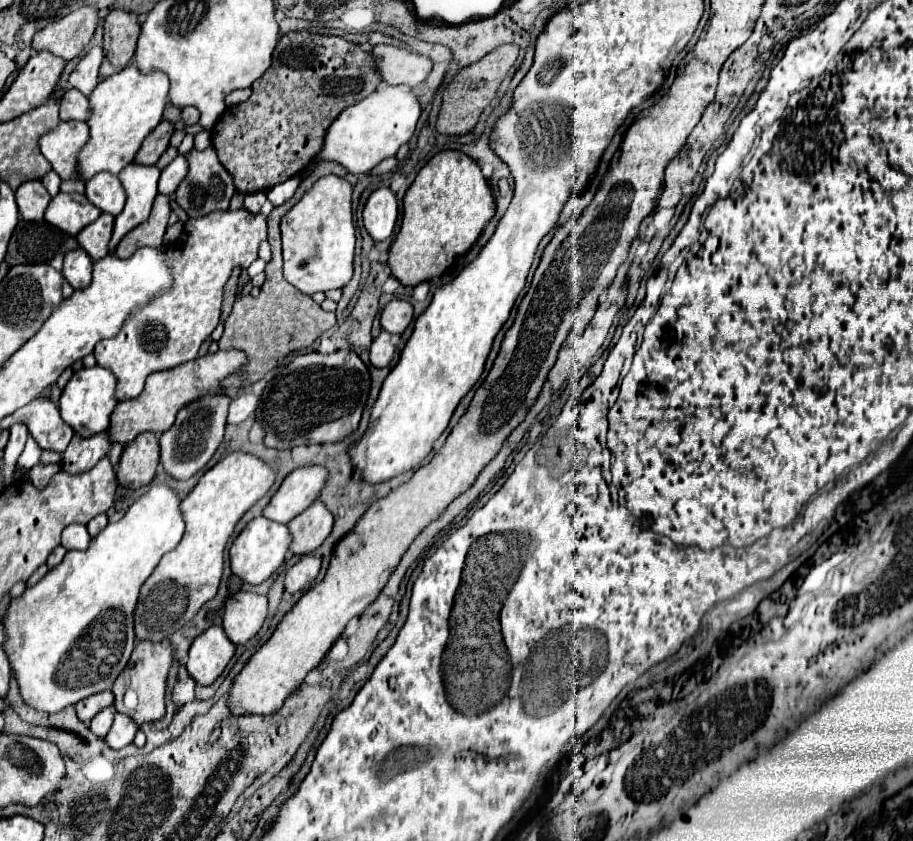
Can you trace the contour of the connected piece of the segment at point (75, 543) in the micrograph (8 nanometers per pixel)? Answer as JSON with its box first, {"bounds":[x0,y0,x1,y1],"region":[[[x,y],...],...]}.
{"bounds":[61,524,91,550],"region":[[[71,524],[63,530],[61,544],[67,550],[85,550],[89,546],[89,540],[91,540],[91,536],[83,524]]]}

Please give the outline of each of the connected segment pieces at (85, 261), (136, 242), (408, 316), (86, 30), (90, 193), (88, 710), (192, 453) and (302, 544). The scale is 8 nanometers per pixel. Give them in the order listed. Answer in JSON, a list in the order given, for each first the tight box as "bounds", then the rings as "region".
[{"bounds":[63,248,93,290],"region":[[[77,248],[65,254],[63,276],[75,290],[83,290],[91,284],[91,268],[93,268],[93,260],[87,256],[85,250]]]},{"bounds":[115,194,171,258],"region":[[[157,194],[155,206],[153,206],[147,222],[139,224],[135,230],[131,230],[131,234],[127,234],[119,242],[119,246],[115,248],[115,256],[117,258],[129,258],[131,254],[135,254],[137,248],[143,248],[143,246],[159,248],[159,246],[163,246],[163,236],[165,236],[169,212],[171,212],[169,196]]]},{"bounds":[381,298,413,334],"region":[[[393,298],[381,312],[381,328],[389,334],[401,334],[413,320],[413,306],[407,300]]]},{"bounds":[33,6,97,60],"region":[[[83,6],[69,16],[47,24],[33,36],[37,52],[51,52],[63,60],[71,60],[83,52],[97,26],[97,10]]]},{"bounds":[85,172,125,216],"region":[[[99,172],[85,182],[85,196],[101,210],[117,216],[125,206],[125,190],[115,174]]]},{"bounds":[75,690,113,722],"region":[[[105,690],[105,692],[99,692],[91,698],[85,698],[83,702],[77,702],[75,704],[75,710],[77,710],[77,718],[81,722],[91,722],[91,718],[95,714],[99,714],[103,708],[111,706],[113,704],[113,694],[111,690]]]},{"bounds":[159,392,231,480],"region":[[[215,392],[215,394],[199,396],[195,402],[189,402],[183,410],[179,410],[175,424],[167,432],[163,432],[159,438],[161,464],[171,478],[189,480],[195,472],[199,472],[211,460],[215,450],[223,442],[229,402],[231,402],[229,394]]]},{"bounds":[287,500,333,556],"region":[[[315,500],[307,510],[295,516],[287,524],[287,528],[291,534],[289,550],[293,554],[303,556],[319,548],[325,542],[325,538],[331,534],[333,514],[319,500]]]}]

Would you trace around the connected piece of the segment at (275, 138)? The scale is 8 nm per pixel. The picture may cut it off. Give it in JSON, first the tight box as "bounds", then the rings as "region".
{"bounds":[211,32,379,192],"region":[[[313,32],[281,36],[271,68],[253,82],[249,100],[227,108],[211,130],[217,156],[233,176],[237,190],[265,192],[303,172],[321,150],[331,122],[347,106],[369,96],[379,82],[371,54],[359,44]]]}

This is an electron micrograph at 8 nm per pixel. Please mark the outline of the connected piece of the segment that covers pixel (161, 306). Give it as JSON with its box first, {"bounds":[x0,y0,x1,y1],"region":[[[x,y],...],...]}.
{"bounds":[93,208,267,400],"region":[[[247,208],[215,210],[213,214],[185,222],[181,236],[165,248],[167,264],[173,274],[171,290],[153,298],[147,306],[139,306],[117,336],[101,340],[95,346],[93,354],[97,364],[109,368],[117,378],[117,400],[137,398],[149,374],[197,358],[201,342],[211,336],[219,324],[223,288],[233,268],[253,264],[265,238],[267,218],[263,218],[263,214],[251,214]]]}

